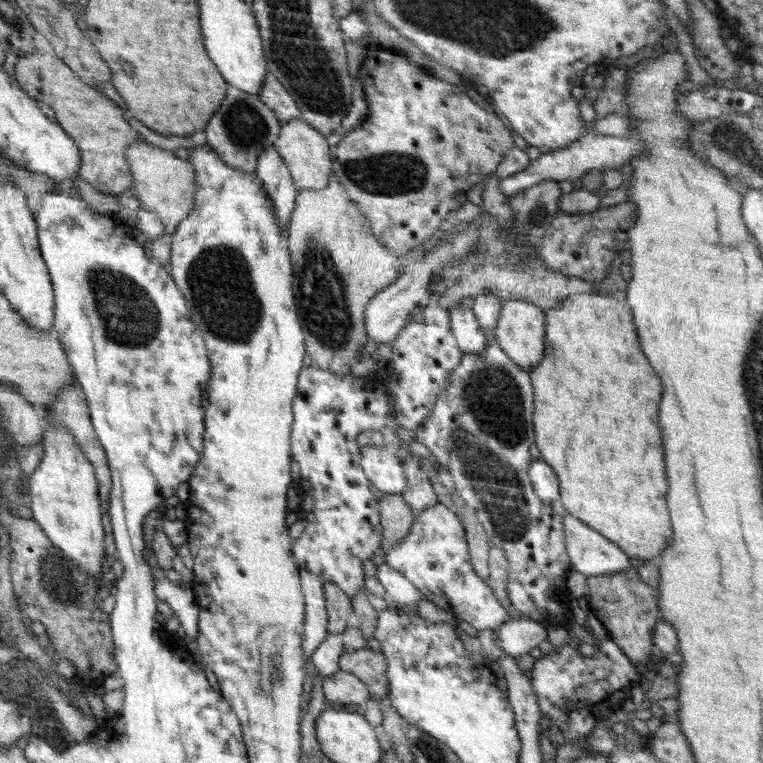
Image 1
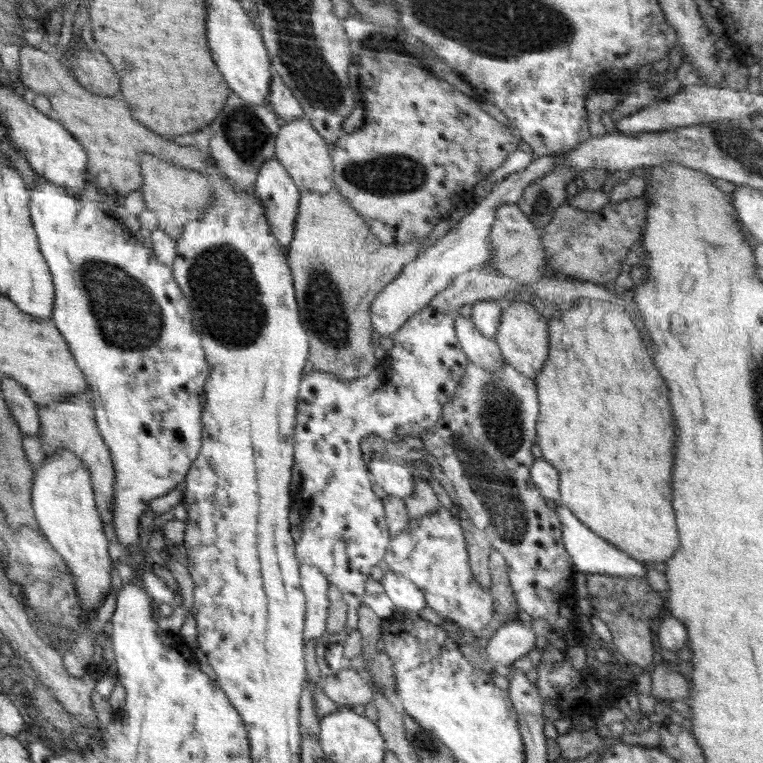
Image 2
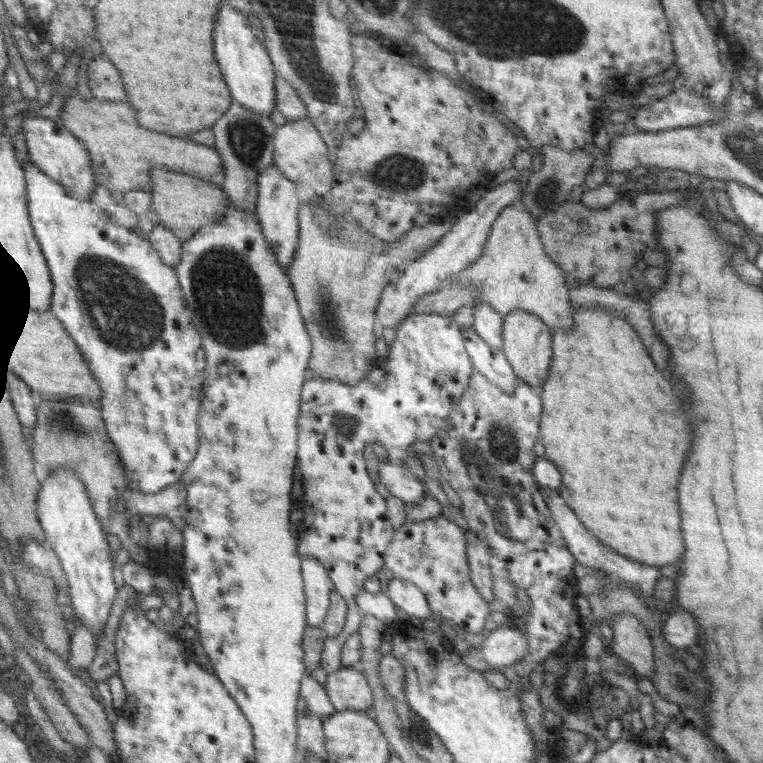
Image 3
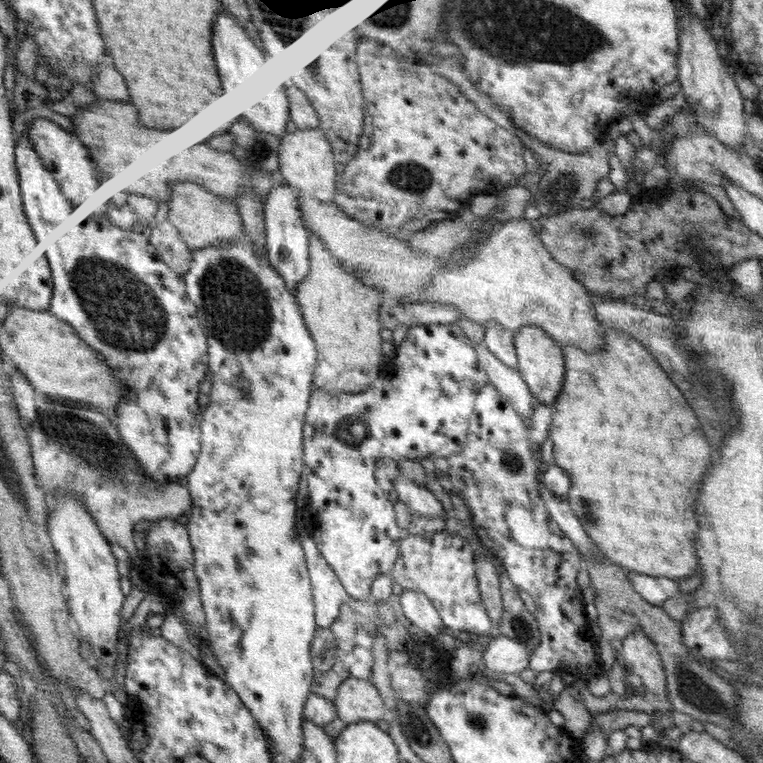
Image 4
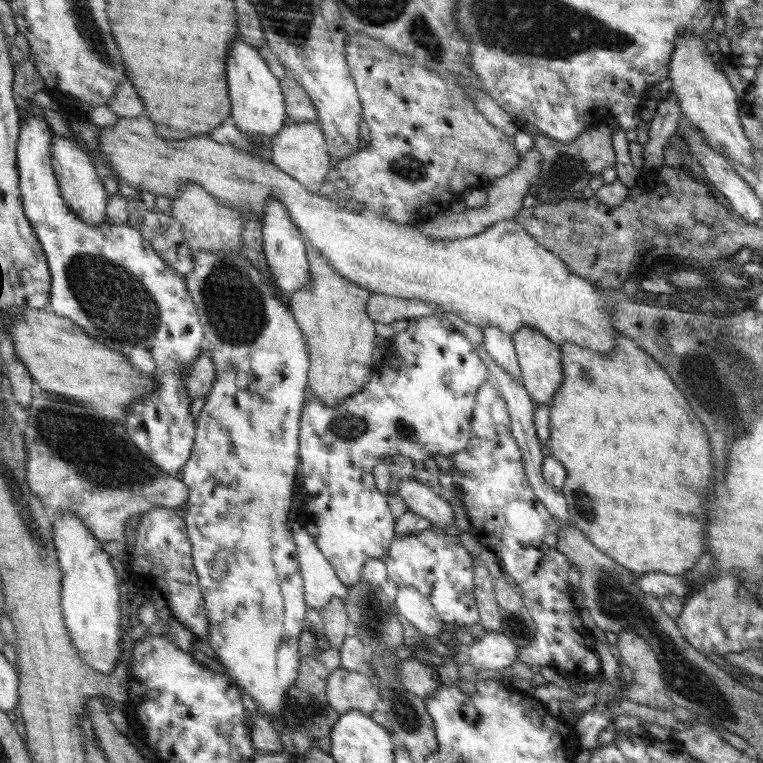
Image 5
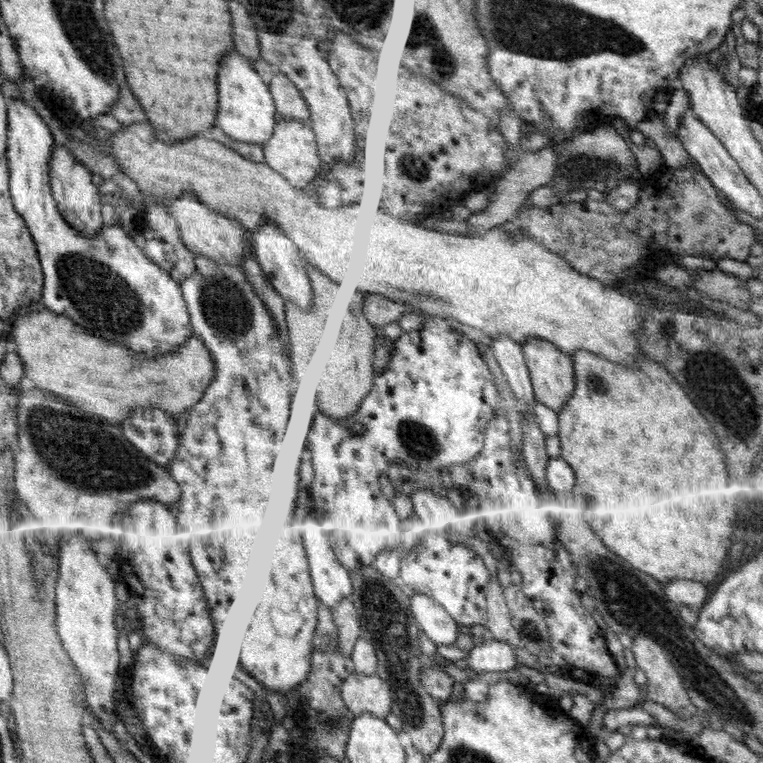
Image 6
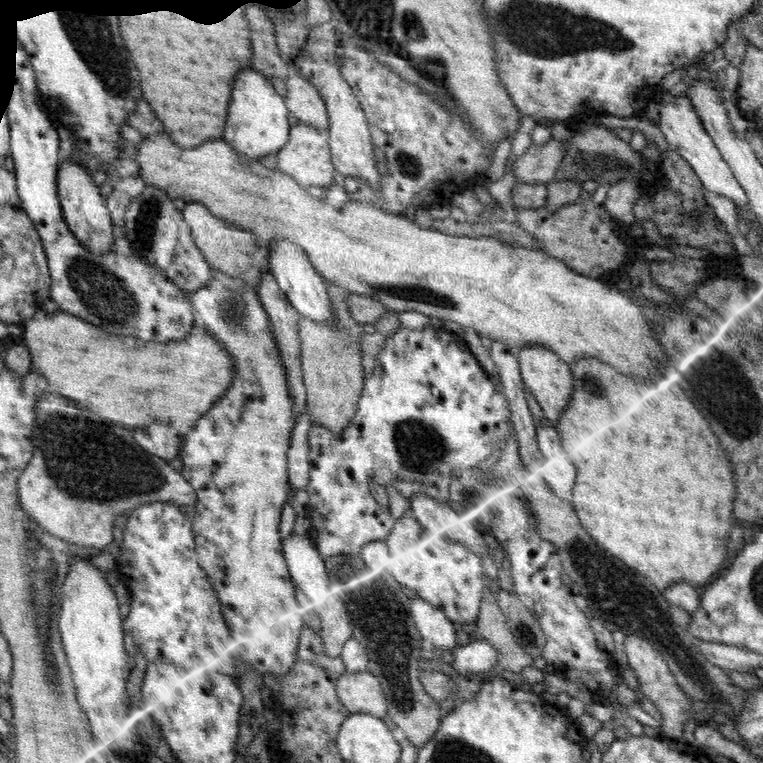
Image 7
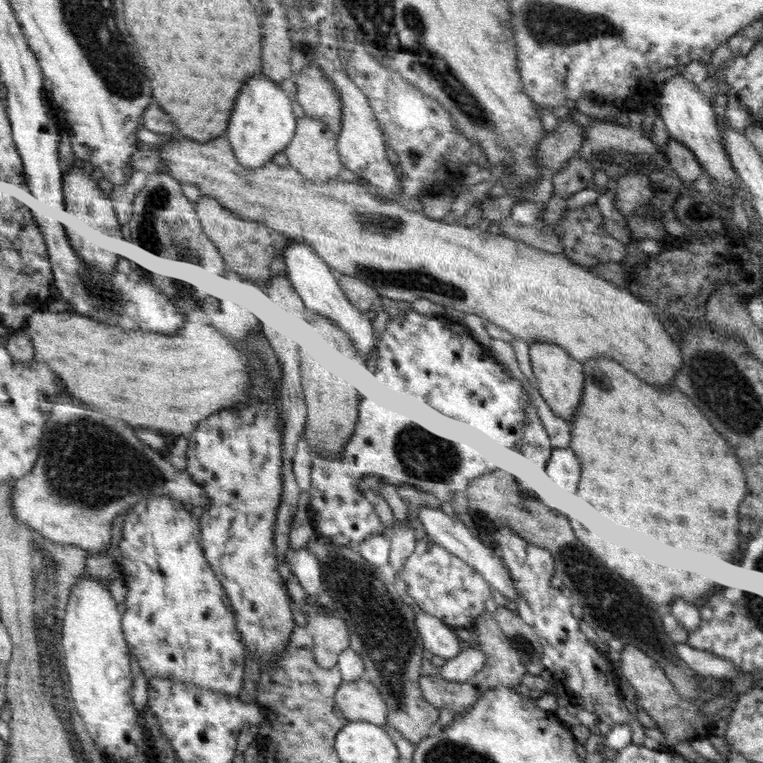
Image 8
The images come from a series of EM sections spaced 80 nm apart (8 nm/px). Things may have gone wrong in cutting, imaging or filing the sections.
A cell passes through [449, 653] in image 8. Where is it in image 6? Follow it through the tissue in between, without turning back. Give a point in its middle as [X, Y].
[437, 623]

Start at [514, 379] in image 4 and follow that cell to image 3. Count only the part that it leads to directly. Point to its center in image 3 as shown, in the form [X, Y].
[492, 362]

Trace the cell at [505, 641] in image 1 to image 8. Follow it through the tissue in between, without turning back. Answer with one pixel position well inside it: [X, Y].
[466, 665]

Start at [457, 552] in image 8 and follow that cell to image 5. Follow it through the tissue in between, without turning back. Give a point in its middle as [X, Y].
[421, 499]

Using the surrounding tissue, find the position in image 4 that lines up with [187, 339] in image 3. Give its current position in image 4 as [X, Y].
[190, 343]

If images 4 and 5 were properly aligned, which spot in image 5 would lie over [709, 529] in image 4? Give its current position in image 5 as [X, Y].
[702, 521]

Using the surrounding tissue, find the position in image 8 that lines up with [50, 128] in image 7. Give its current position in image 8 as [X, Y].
[53, 123]

